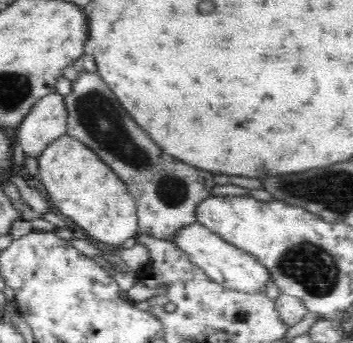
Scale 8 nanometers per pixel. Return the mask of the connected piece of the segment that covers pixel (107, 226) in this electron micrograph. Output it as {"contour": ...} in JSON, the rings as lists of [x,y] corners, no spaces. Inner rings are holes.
{"contour":[[[68,134],[58,137],[37,157],[39,180],[44,184],[48,201],[53,209],[67,222],[74,222],[87,231],[92,241],[99,244],[114,244],[120,246],[128,238],[138,232],[138,219],[136,218],[136,201],[128,186],[120,177],[90,148],[82,142],[70,137]]]}

